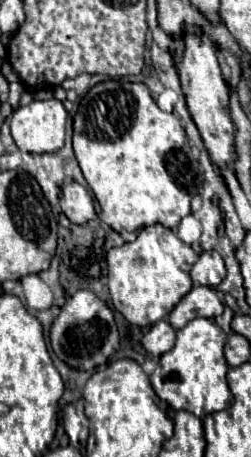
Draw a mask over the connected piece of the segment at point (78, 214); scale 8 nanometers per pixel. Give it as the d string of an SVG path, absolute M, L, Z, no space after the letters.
M66 181L62 185L60 195L60 207L64 215L70 219L70 223L88 223L90 219L96 219L94 199L86 187L82 187L76 181Z

